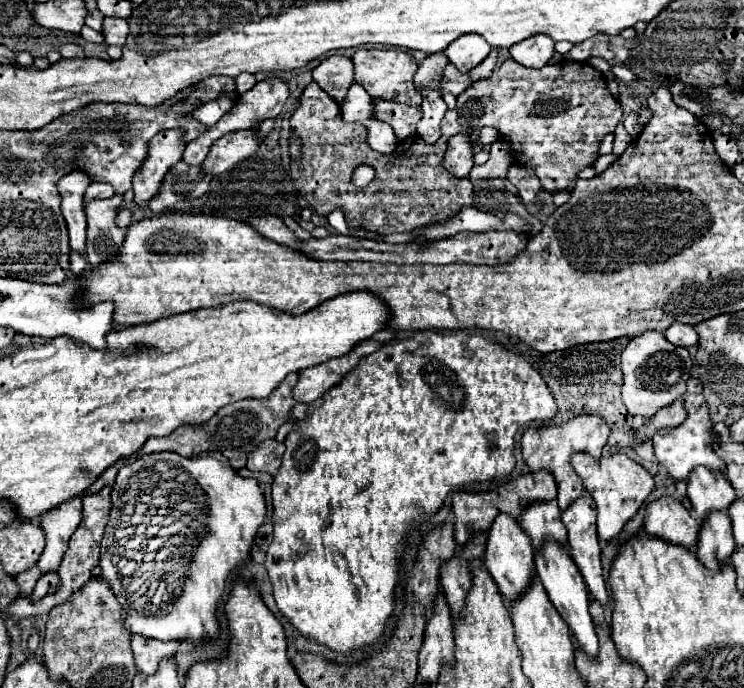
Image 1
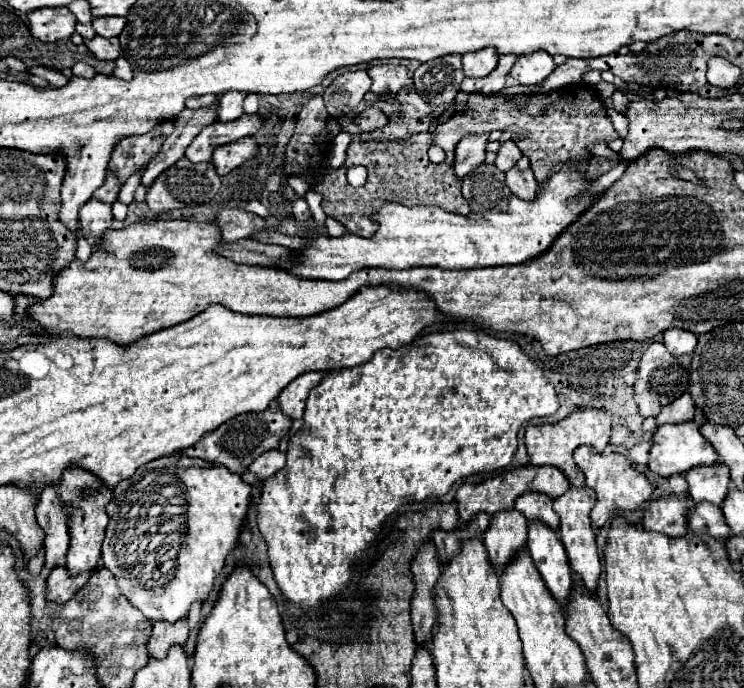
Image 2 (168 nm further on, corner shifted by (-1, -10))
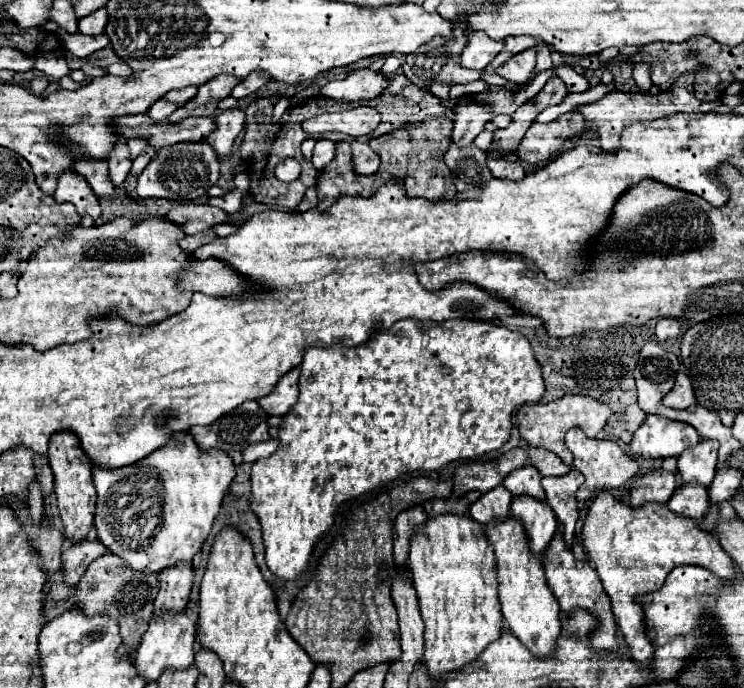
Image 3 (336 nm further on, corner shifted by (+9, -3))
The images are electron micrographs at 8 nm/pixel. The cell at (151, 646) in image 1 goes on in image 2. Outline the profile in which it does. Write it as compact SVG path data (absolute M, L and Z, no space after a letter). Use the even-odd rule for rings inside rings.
M180 618L174 624L158 620L154 622L154 630L152 636L148 640L148 652L154 658L164 658L168 648L174 644L184 644L188 638L188 618Z

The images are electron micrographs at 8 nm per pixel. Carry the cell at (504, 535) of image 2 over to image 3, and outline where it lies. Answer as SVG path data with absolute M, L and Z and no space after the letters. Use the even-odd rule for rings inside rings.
M498 485L492 491L484 493L470 507L470 515L480 525L488 525L492 519L494 521L504 521L506 517L510 517L510 503L512 503L510 491L506 491L506 487L502 487L502 485Z

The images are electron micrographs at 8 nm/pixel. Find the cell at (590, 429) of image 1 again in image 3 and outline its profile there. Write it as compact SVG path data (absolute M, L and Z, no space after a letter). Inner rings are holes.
M566 395L562 399L556 399L548 405L524 405L518 413L516 413L516 423L520 429L520 437L530 445L530 447L544 447L550 449L552 453L556 453L568 467L572 465L572 455L564 445L564 435L568 429L578 427L582 429L586 435L596 437L598 431L606 425L606 419L610 415L608 405L598 403L592 397L584 397L584 395Z

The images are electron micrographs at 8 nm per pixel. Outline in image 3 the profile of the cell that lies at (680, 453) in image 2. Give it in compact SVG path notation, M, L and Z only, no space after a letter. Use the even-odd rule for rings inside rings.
M648 415L642 427L634 433L630 449L634 455L650 459L666 459L666 457L678 457L682 455L682 451L698 443L700 435L688 423Z

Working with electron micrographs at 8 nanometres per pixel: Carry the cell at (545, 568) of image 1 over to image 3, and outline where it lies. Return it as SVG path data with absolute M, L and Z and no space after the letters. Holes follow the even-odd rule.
M520 495L520 497L514 497L510 509L512 509L514 519L522 523L528 535L530 551L536 557L546 555L546 547L556 531L556 517L550 511L550 507L534 497Z

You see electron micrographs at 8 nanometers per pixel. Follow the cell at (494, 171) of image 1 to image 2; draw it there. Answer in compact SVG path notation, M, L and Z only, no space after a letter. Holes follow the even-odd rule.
M504 142L498 150L498 156L496 156L496 168L502 170L502 172L508 172L510 168L516 166L516 162L522 158L522 152L518 150L516 142Z

